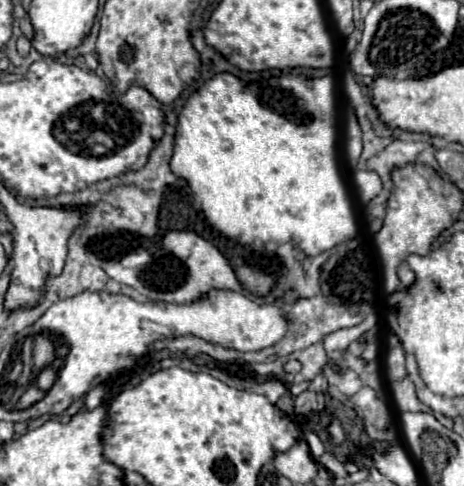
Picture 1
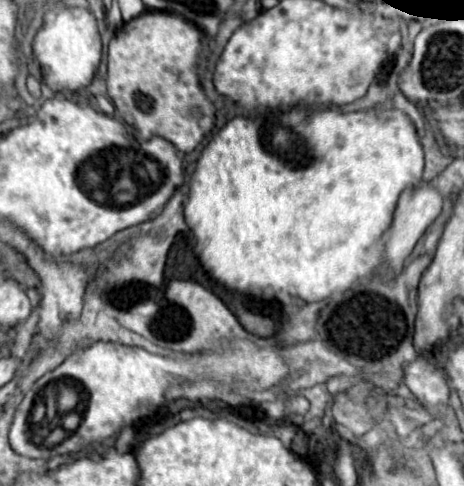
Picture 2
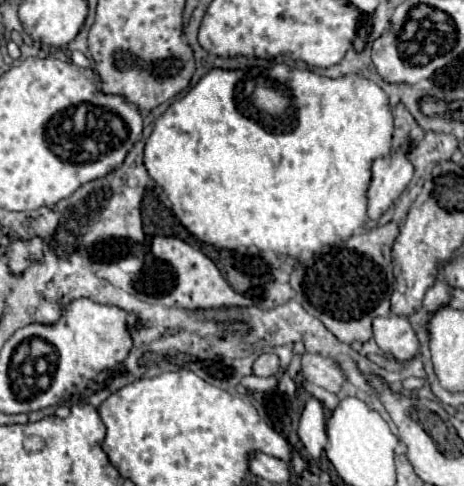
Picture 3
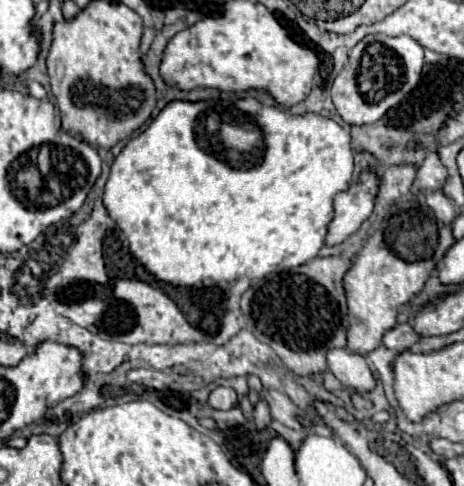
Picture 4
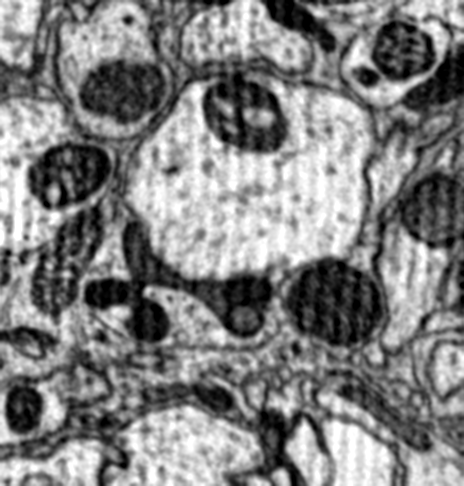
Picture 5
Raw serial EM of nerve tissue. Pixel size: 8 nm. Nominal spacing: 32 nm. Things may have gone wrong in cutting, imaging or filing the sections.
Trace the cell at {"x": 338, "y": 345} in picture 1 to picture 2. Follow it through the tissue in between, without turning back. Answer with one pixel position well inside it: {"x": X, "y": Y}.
{"x": 339, "y": 384}

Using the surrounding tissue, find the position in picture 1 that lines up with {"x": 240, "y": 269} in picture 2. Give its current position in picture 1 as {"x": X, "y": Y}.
{"x": 242, "y": 223}

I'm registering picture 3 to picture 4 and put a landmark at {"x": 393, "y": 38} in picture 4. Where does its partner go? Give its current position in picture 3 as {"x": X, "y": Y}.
{"x": 443, "y": 0}

